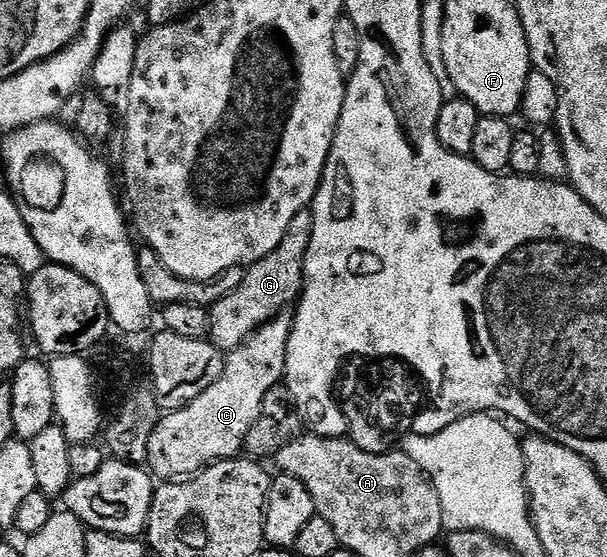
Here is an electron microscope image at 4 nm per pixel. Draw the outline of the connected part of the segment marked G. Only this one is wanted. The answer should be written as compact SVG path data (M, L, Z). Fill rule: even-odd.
M306 210L295 214L291 226L287 226L287 234L283 234L283 242L271 250L259 262L248 265L243 278L243 286L215 302L209 309L211 326L209 327L208 339L222 352L228 354L234 352L248 336L255 335L258 330L268 321L274 320L279 313L286 311L300 297L301 289L305 287L305 255L311 246L311 230L313 229L313 213Z

